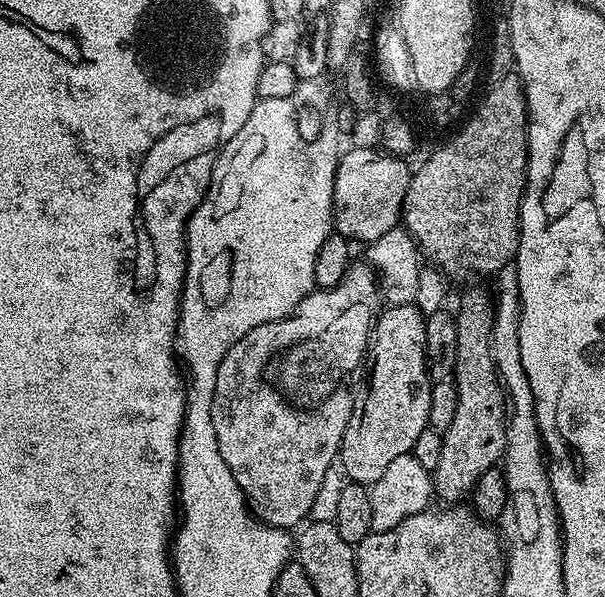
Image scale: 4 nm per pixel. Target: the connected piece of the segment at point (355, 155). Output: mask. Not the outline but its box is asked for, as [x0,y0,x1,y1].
[333,147,412,245]

